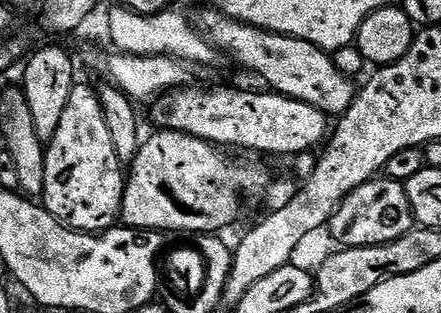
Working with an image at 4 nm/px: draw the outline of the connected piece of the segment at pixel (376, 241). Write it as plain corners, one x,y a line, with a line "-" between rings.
373,178
358,186
358,190
336,207
336,212
328,219
326,232
337,240
340,248
361,248
394,242
413,227
412,207
404,184
387,178

